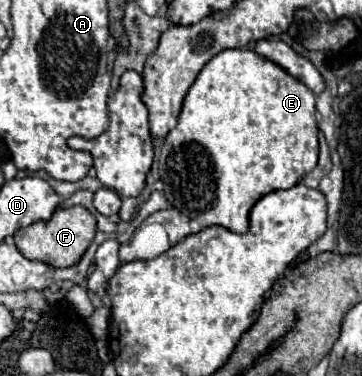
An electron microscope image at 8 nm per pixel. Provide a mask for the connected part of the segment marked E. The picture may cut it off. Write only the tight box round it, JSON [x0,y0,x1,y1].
[158,49,318,233]

